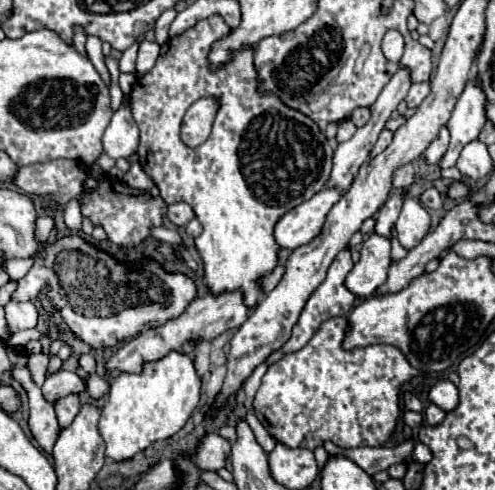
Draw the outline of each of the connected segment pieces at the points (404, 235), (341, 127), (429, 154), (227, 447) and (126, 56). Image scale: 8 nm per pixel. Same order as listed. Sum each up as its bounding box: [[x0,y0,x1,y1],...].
[[395,197,431,251],[337,119,357,143],[425,127,449,163],[189,433,231,471],[119,43,139,73]]

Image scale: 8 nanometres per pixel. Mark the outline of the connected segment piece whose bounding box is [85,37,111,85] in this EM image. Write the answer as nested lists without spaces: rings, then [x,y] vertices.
[[[87,37],[85,47],[87,47],[87,55],[89,55],[93,67],[97,69],[101,79],[109,85],[111,83],[111,75],[109,75],[109,69],[105,65],[105,59],[103,59],[103,53],[101,53],[101,39],[99,37]]]

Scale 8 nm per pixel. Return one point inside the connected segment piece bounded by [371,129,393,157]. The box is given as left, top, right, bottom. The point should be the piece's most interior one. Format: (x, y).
(385, 138)

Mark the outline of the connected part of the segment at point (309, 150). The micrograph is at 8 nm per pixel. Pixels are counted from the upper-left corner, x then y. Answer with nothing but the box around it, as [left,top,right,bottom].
[129,15,333,307]

